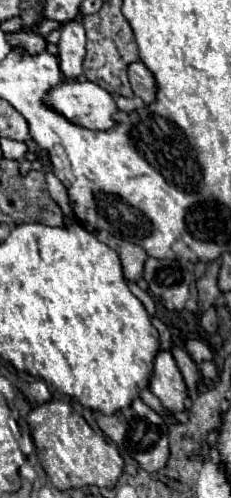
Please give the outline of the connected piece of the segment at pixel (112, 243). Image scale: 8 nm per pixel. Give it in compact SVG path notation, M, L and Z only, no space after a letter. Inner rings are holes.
M100 231L100 233L98 233L98 239L100 239L102 243L106 243L110 249L114 249L114 251L120 255L120 261L122 261L122 267L124 267L124 275L126 275L130 281L136 281L136 279L142 275L144 261L148 259L148 255L146 255L146 251L144 251L142 247L136 247L134 243L116 239L116 237L110 235L108 231Z

